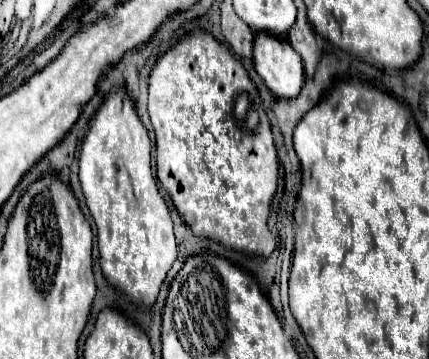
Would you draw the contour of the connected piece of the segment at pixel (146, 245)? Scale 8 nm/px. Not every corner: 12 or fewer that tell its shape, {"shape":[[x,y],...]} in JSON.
{"shape":[[124,87],[80,183],[106,279],[150,307],[176,259],[152,143]]}

